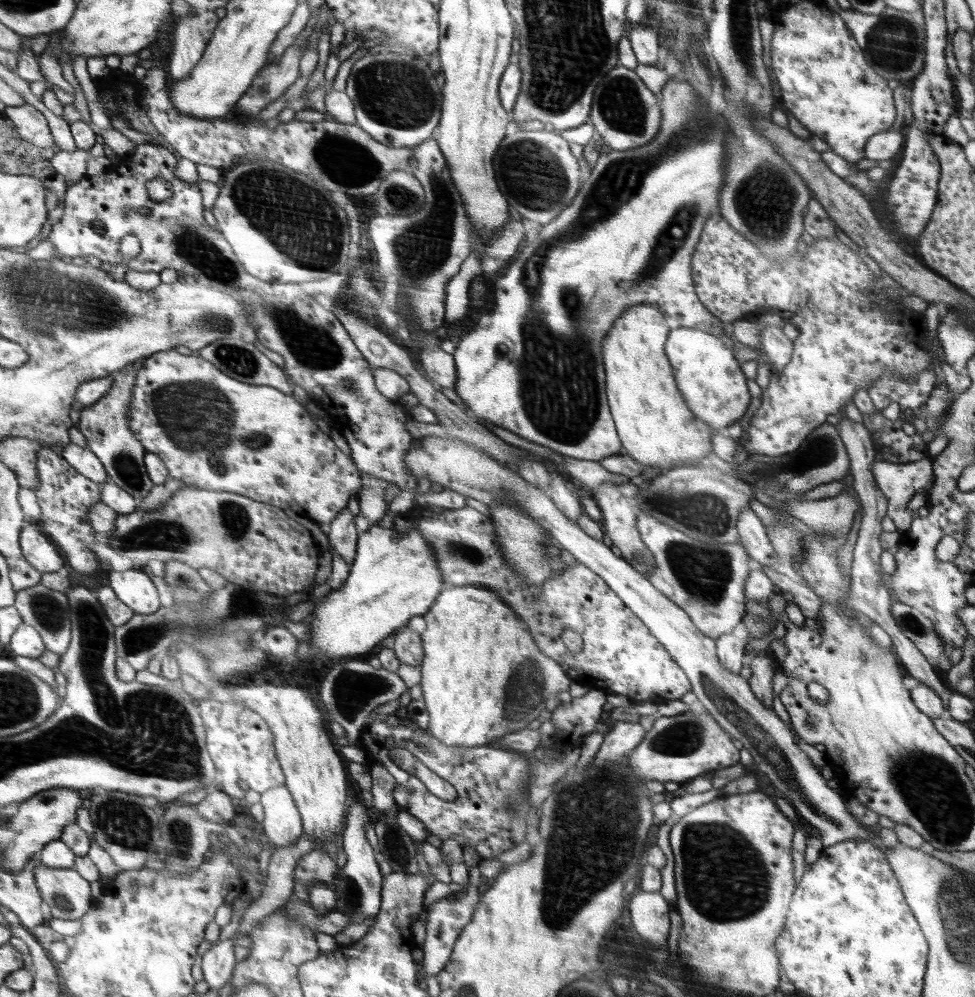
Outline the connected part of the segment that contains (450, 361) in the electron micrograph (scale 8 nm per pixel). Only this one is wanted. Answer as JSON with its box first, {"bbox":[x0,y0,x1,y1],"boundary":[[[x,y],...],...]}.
{"bbox":[420,348,457,388],"boundary":[[[422,348],[420,354],[420,362],[426,376],[433,381],[439,388],[453,388],[457,384],[457,363],[453,354],[448,354],[445,350],[436,348]]]}

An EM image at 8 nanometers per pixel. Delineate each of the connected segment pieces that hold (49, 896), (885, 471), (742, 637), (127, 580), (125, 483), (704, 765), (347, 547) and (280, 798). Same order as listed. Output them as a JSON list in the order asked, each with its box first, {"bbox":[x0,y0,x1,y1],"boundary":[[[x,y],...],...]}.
[{"bbox":[34,864,93,920],"boundary":[[[41,864],[34,876],[51,918],[81,920],[93,910],[92,882],[75,866],[59,869]]]},{"bbox":[872,458,933,533],"boundary":[[[924,458],[914,463],[892,464],[874,462],[872,472],[877,487],[887,498],[887,514],[898,533],[908,532],[913,513],[907,510],[910,499],[918,492],[929,492],[933,485],[933,459]]]},{"bbox":[717,624,749,675],"boundary":[[[738,624],[728,634],[723,634],[717,641],[717,657],[726,670],[739,675],[742,664],[746,661],[744,645],[749,635],[743,624]]]},{"bbox":[109,569,163,614],"boundary":[[[147,569],[112,571],[109,580],[118,596],[137,613],[154,614],[163,607],[161,592]]]},{"bbox":[78,366,155,501],"boundary":[[[129,366],[114,374],[116,382],[110,395],[98,401],[94,406],[86,406],[81,413],[81,422],[78,427],[89,441],[89,447],[102,460],[108,470],[109,477],[118,483],[124,490],[128,490],[139,501],[145,500],[153,493],[155,482],[150,477],[146,463],[146,447],[134,435],[130,427],[130,418],[134,410],[134,390],[139,377],[139,370]]]},{"bbox":[627,706,739,783],"boundary":[[[694,706],[676,716],[656,716],[652,729],[629,754],[627,765],[641,780],[684,783],[698,774],[717,771],[739,762],[739,751],[726,732],[703,707]]]},{"bbox":[326,508,358,567],"boundary":[[[346,508],[341,510],[339,516],[326,527],[328,543],[330,543],[329,551],[338,554],[349,567],[354,562],[358,542],[354,517]]]},{"bbox":[258,785,303,848],"boundary":[[[286,785],[274,786],[273,789],[261,792],[260,804],[263,806],[264,819],[258,825],[258,830],[266,837],[266,841],[276,848],[296,844],[303,834],[303,826],[299,810]]]}]

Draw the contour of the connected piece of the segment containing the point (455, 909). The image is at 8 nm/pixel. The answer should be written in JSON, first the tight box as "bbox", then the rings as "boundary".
{"bbox":[422,873,481,978],"boundary":[[[471,873],[468,881],[468,892],[462,898],[454,898],[454,900],[442,898],[439,902],[430,905],[429,910],[426,910],[426,941],[422,946],[424,951],[422,963],[424,978],[435,976],[439,972],[442,972],[442,969],[449,962],[450,956],[452,956],[456,940],[460,937],[460,933],[472,921],[475,909],[478,902],[480,902],[480,892],[478,892],[477,886],[481,883],[481,878],[475,873]]]}

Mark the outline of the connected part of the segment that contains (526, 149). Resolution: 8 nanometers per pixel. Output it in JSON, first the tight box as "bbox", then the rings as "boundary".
{"bbox":[493,129,580,225],"boundary":[[[542,129],[506,134],[497,151],[493,169],[498,170],[498,182],[502,182],[502,190],[506,190],[506,198],[510,198],[510,206],[514,206],[517,217],[548,225],[577,197],[580,188],[578,160],[570,154],[568,141],[558,132]]]}

